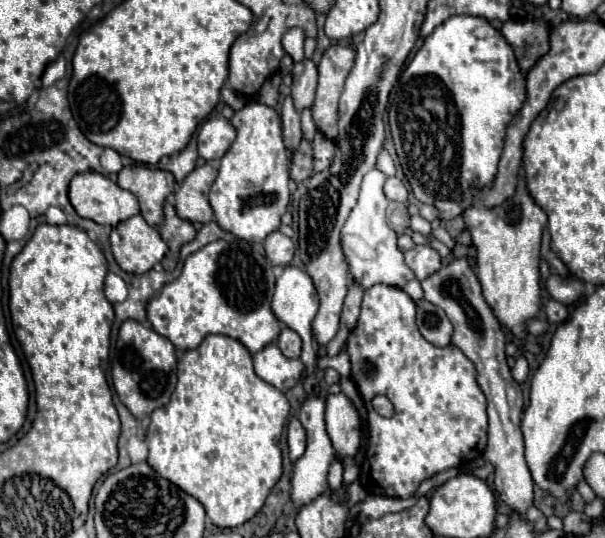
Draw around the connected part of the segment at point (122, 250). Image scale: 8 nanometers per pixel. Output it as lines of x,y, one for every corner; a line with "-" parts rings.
142,215
122,221
114,229
114,235
118,237
112,241
112,253
120,269
126,273
150,271
168,251
168,245
162,241
160,233
150,227

